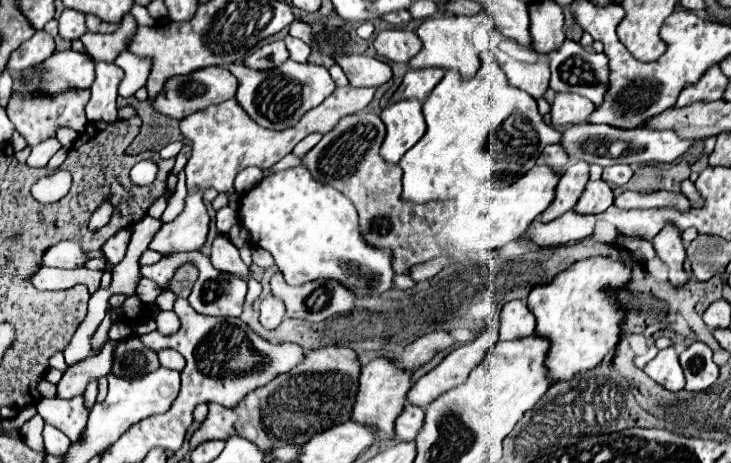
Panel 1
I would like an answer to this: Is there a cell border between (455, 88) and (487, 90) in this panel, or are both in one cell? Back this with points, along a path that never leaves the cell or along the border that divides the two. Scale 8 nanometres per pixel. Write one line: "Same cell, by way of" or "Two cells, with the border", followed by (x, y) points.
Same cell, by way of (484, 93)

